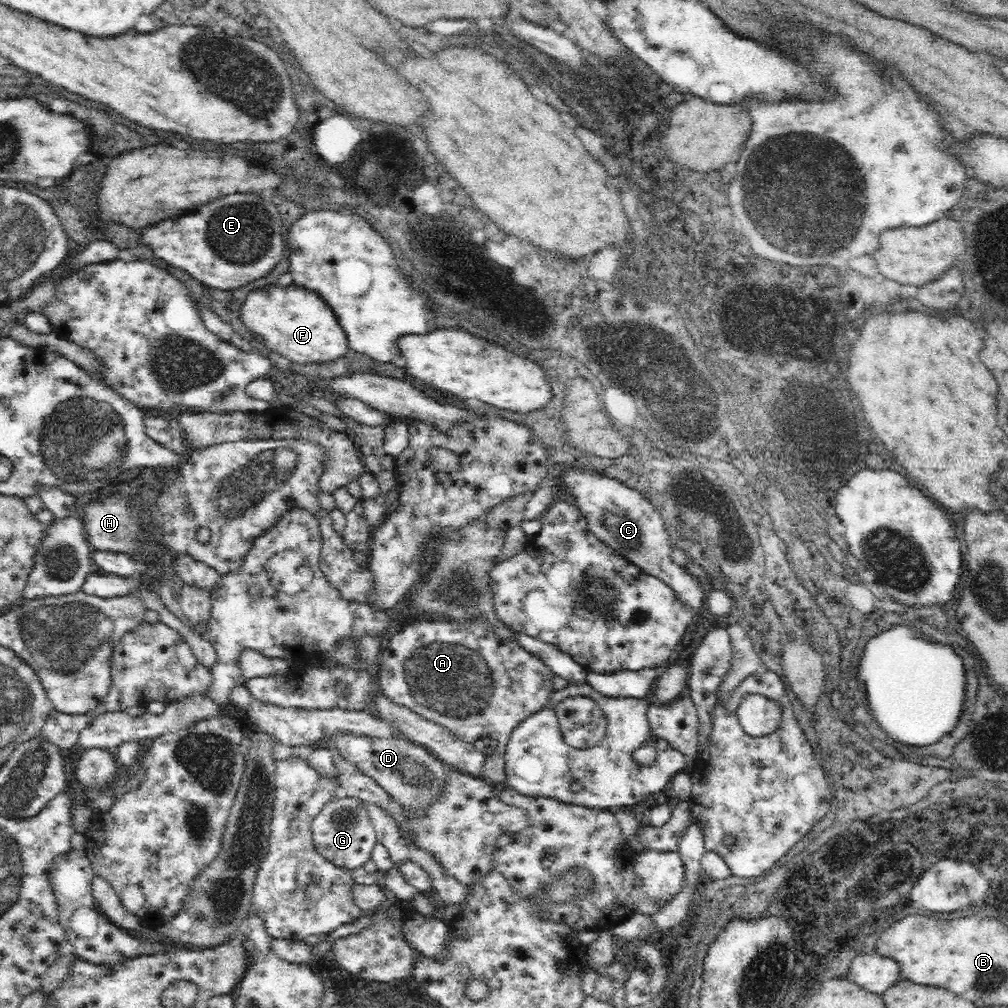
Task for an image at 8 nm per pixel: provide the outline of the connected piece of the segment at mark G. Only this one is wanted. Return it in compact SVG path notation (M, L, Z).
M342 793L334 796L314 817L311 824L313 844L316 851L332 864L356 871L371 859L371 854L377 844L375 826L371 823L364 802L355 797L348 797Z

